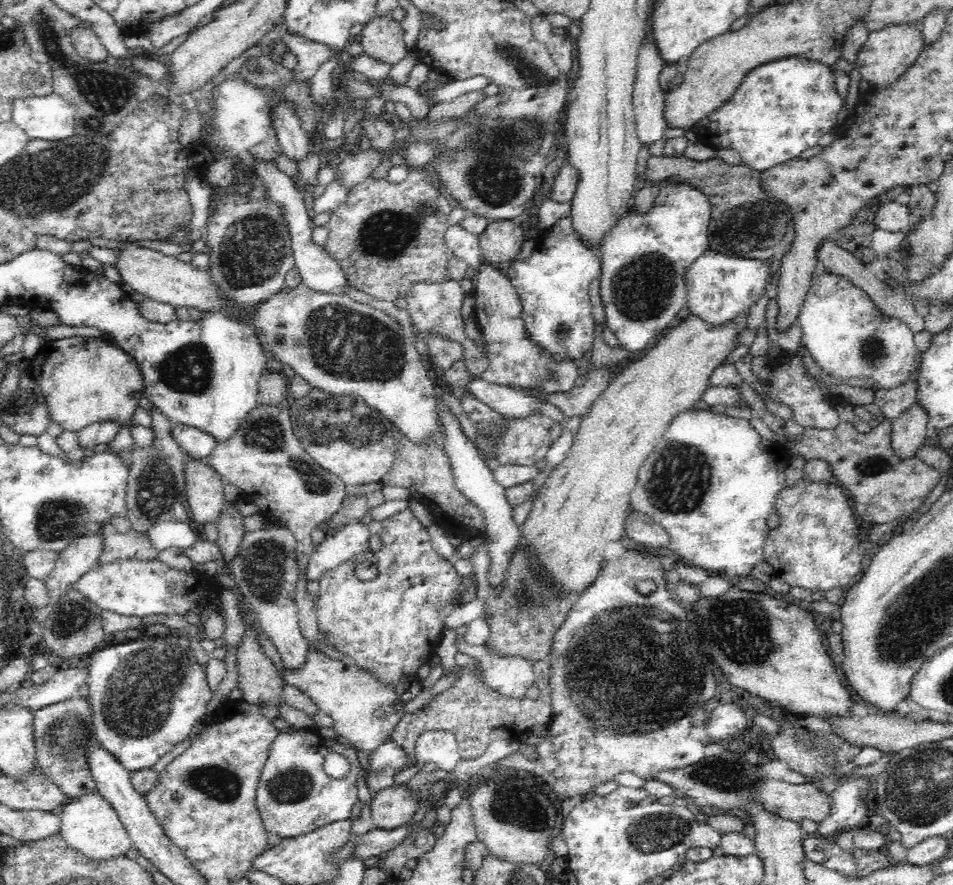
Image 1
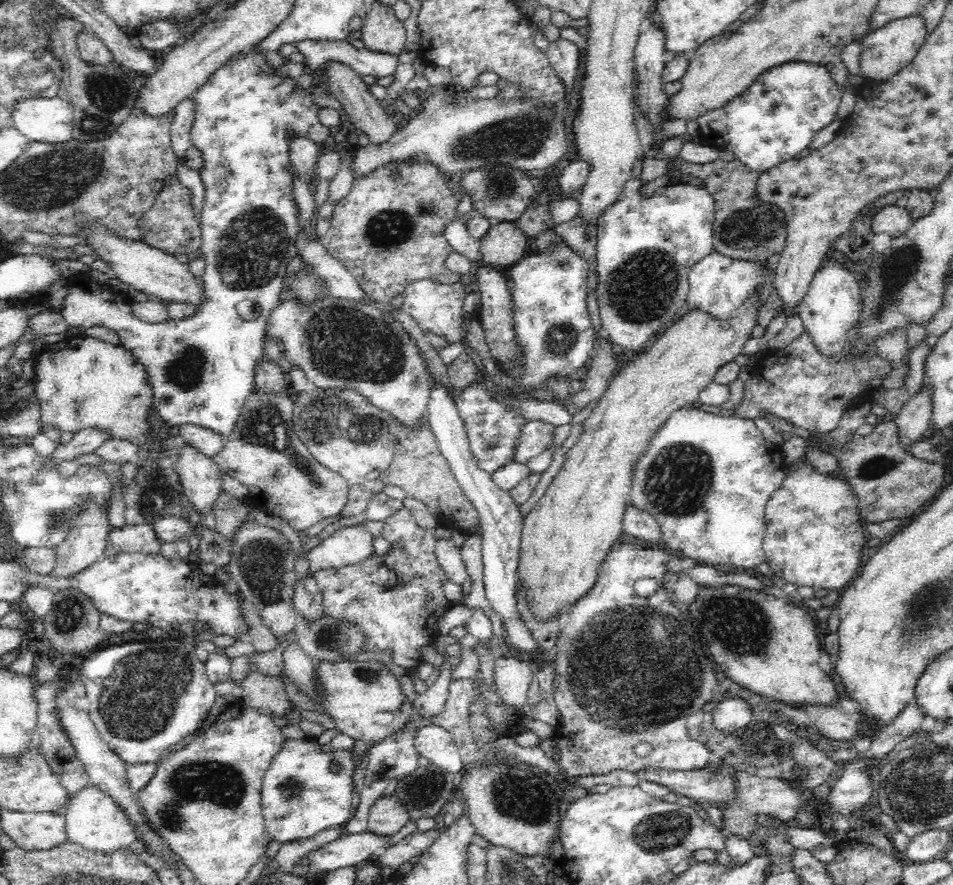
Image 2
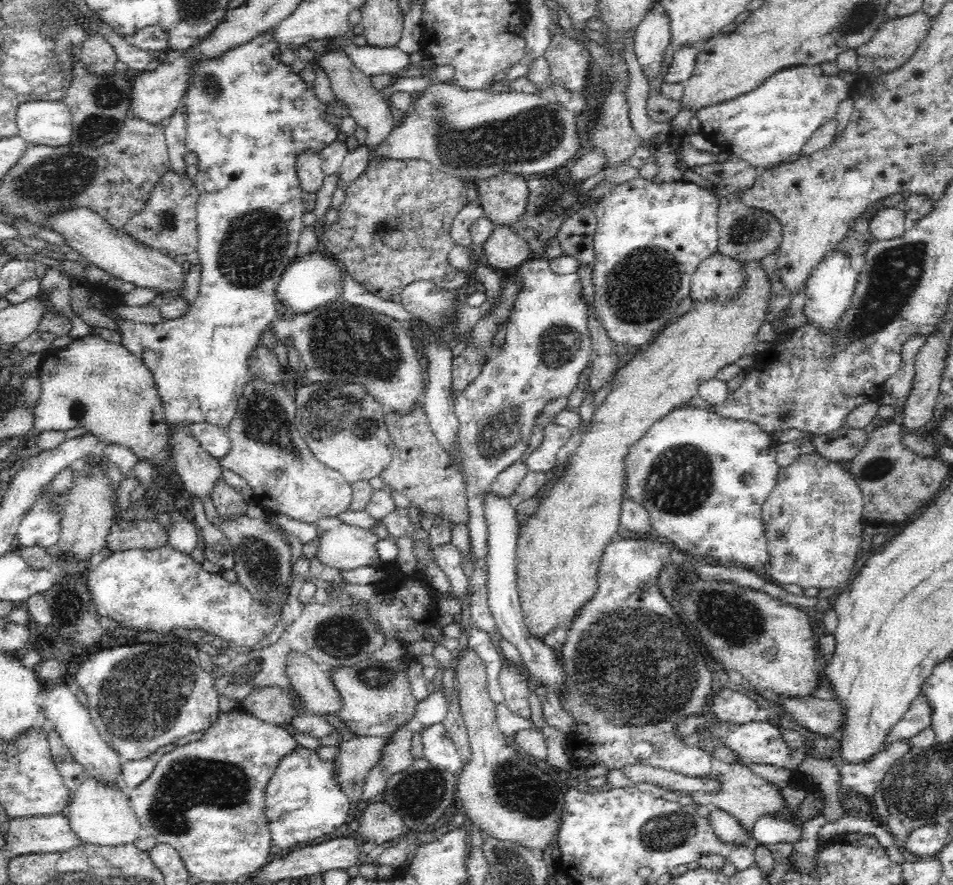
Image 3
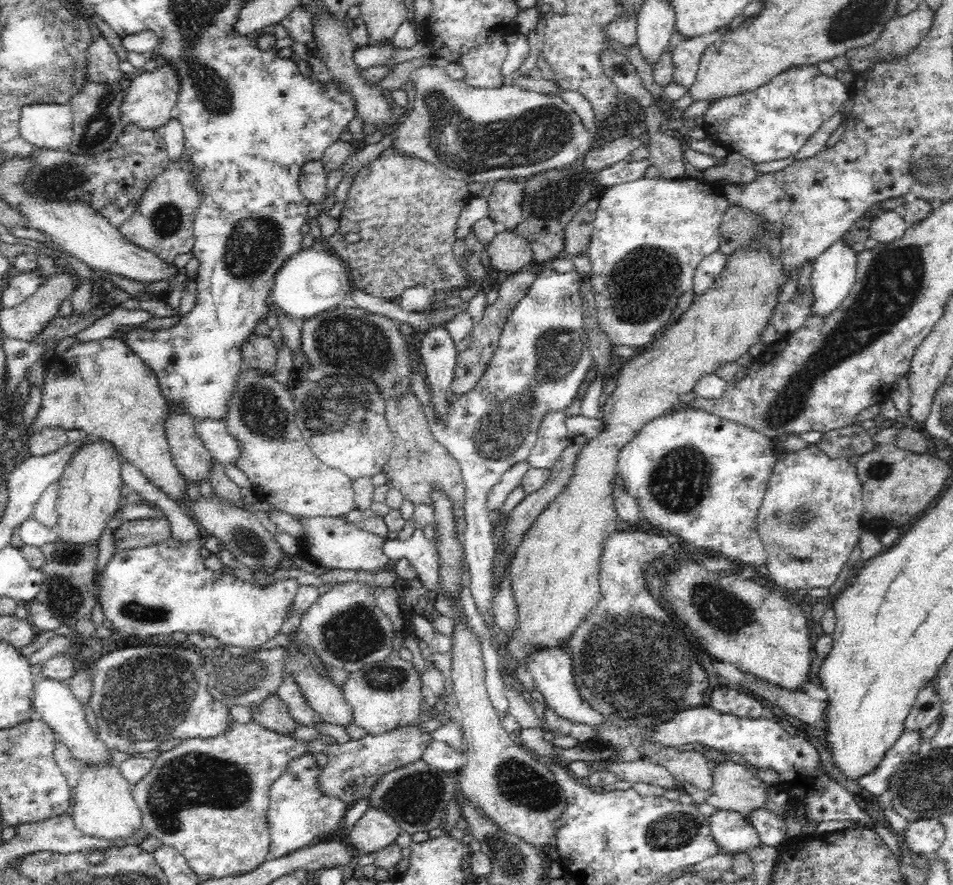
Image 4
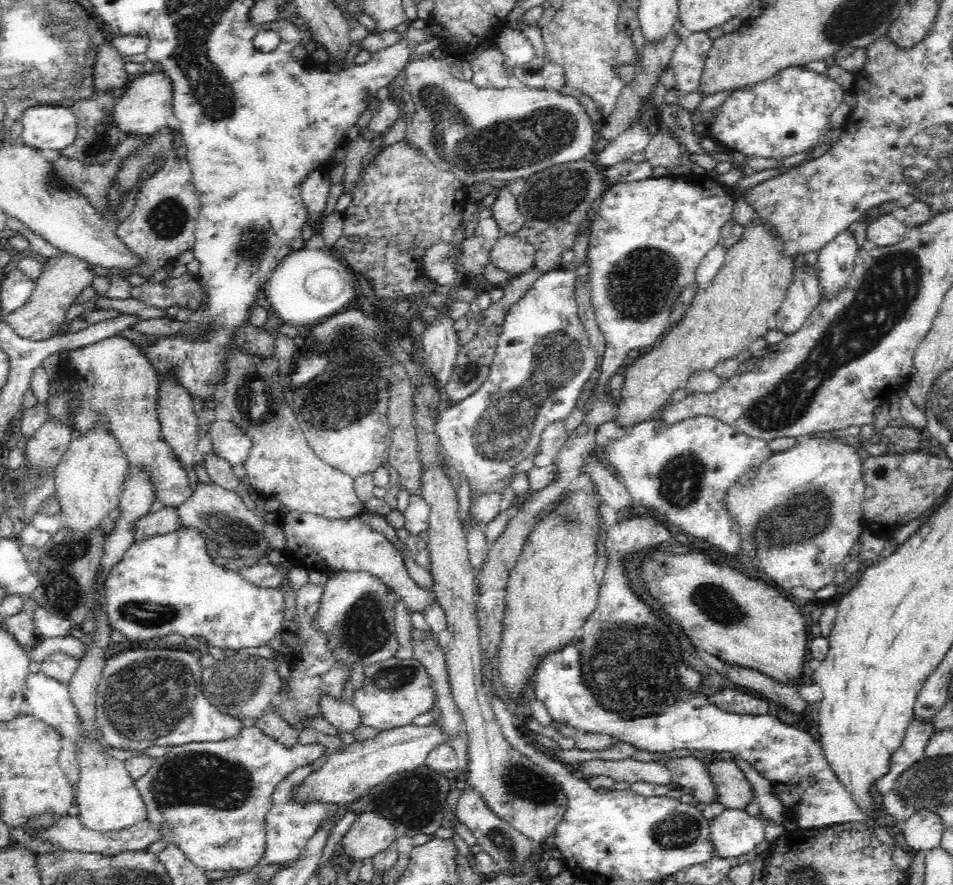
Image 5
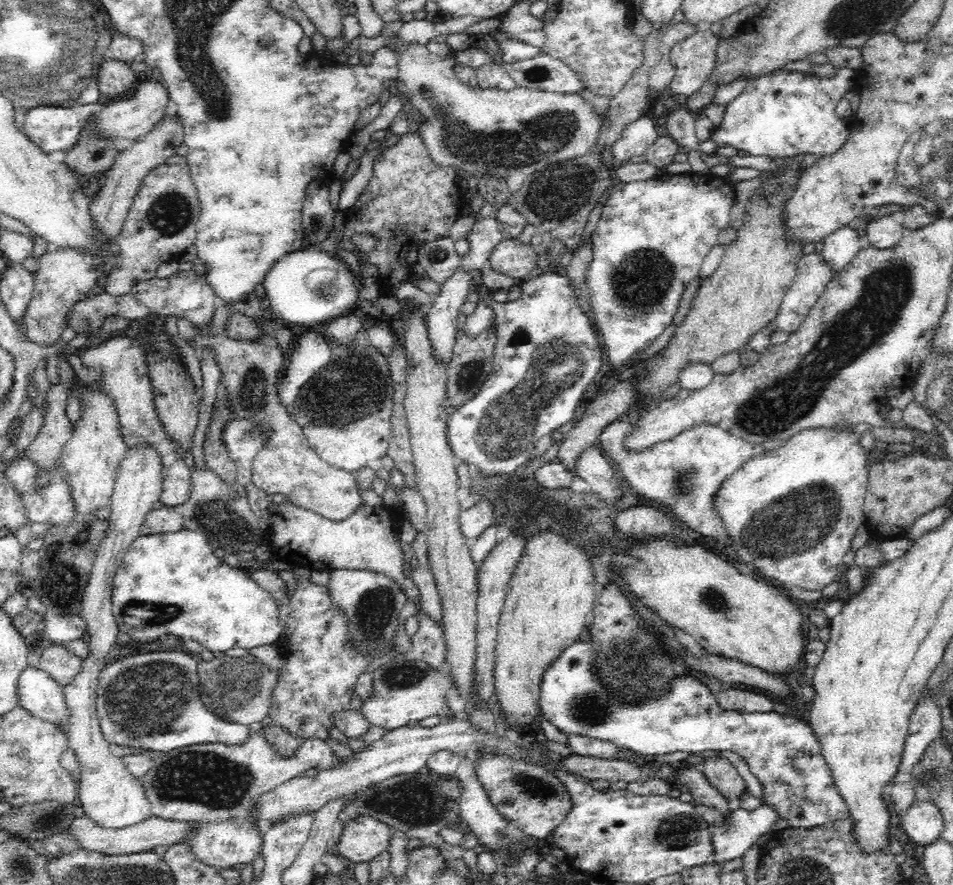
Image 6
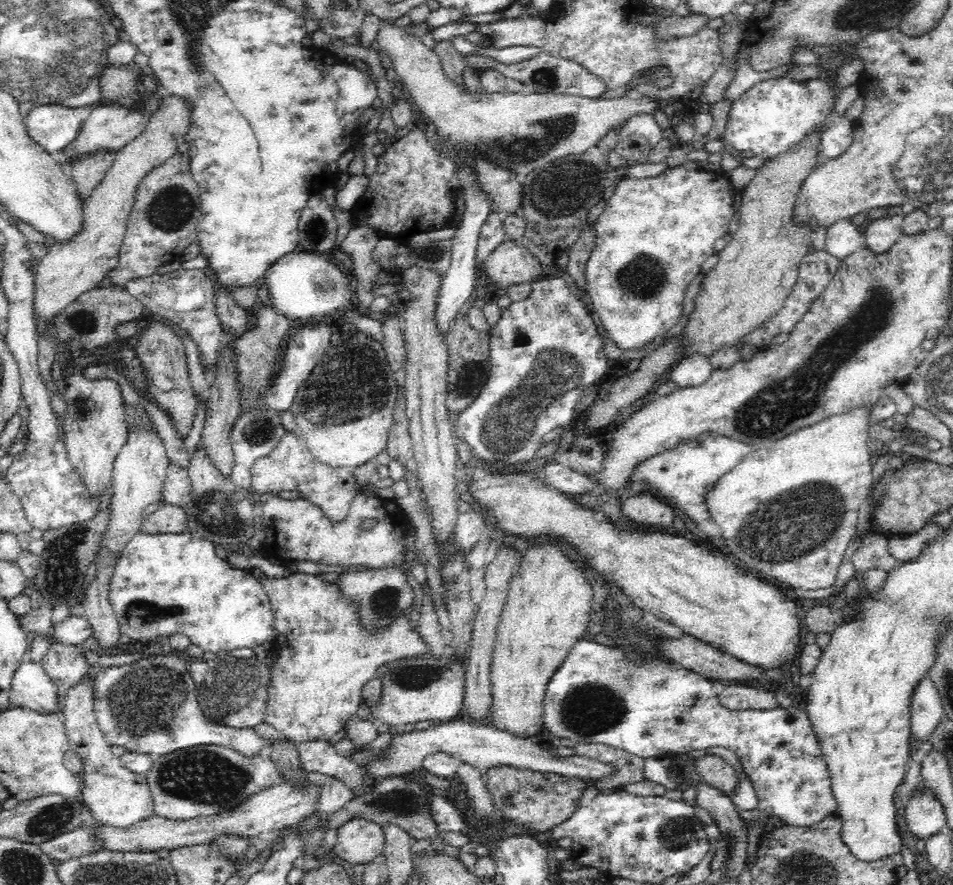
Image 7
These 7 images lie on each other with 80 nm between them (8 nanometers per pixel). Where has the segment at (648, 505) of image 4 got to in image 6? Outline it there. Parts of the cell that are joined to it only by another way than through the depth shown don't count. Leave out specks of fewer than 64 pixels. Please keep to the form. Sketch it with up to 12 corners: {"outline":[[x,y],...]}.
{"outline":[[631,417],[597,440],[637,499],[728,544],[713,507],[762,444],[698,426],[628,455]]}

